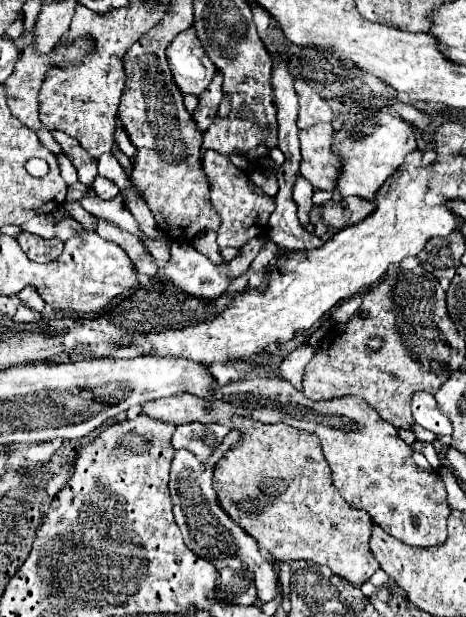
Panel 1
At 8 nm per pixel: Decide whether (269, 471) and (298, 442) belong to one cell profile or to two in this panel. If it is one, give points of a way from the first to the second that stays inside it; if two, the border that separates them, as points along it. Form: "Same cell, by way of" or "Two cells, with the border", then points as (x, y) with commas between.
Same cell, by way of (280, 455)

